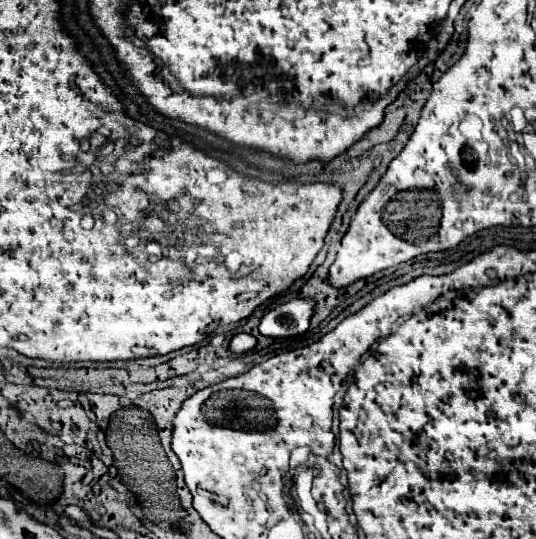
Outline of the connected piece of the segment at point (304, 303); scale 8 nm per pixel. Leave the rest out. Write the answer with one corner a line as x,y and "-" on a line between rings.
291,300
273,310
269,310
259,324
259,332
263,336
279,338
279,336
297,336
309,328
309,320
313,316
311,300

